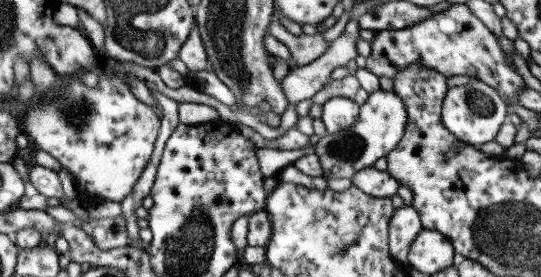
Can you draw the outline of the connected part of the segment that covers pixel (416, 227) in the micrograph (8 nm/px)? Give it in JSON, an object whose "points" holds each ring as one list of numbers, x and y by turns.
{"points":[[411,205,393,210,387,225,388,250,392,260,407,261,410,243,422,228,419,215]]}

